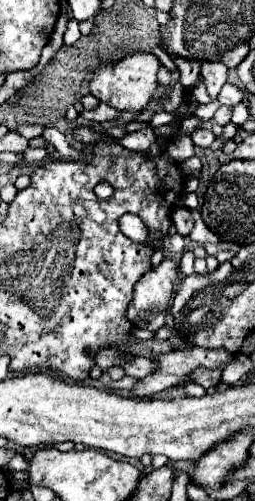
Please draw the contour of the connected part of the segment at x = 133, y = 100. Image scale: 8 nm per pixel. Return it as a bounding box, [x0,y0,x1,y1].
[90,54,160,112]

